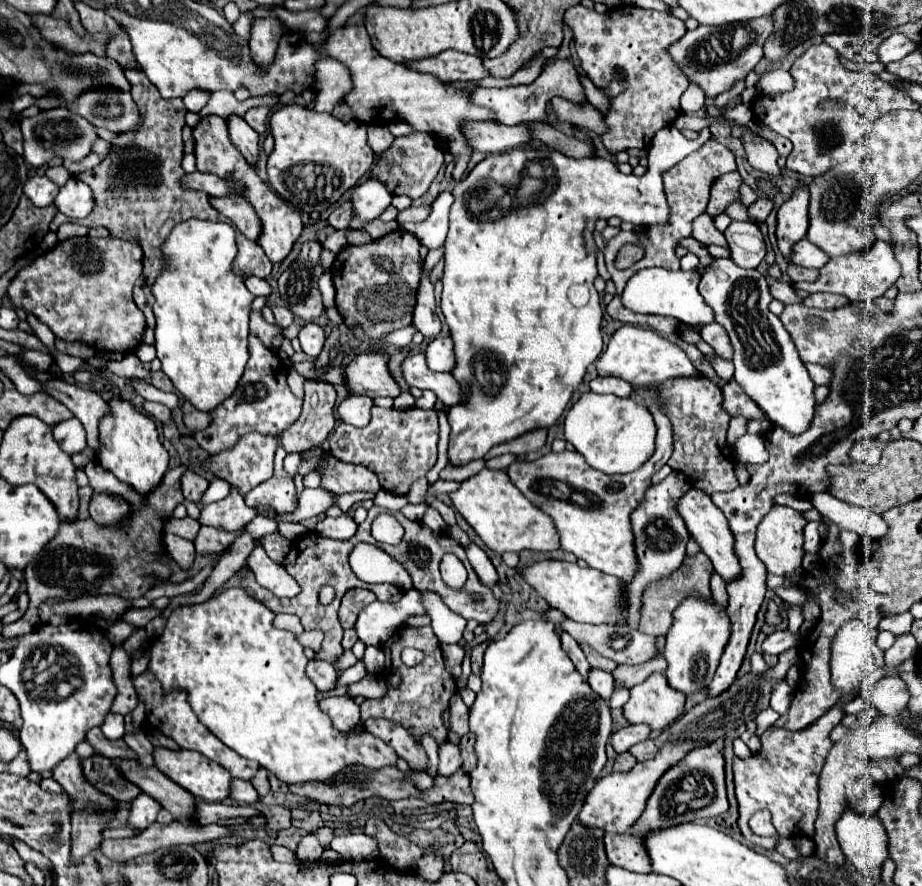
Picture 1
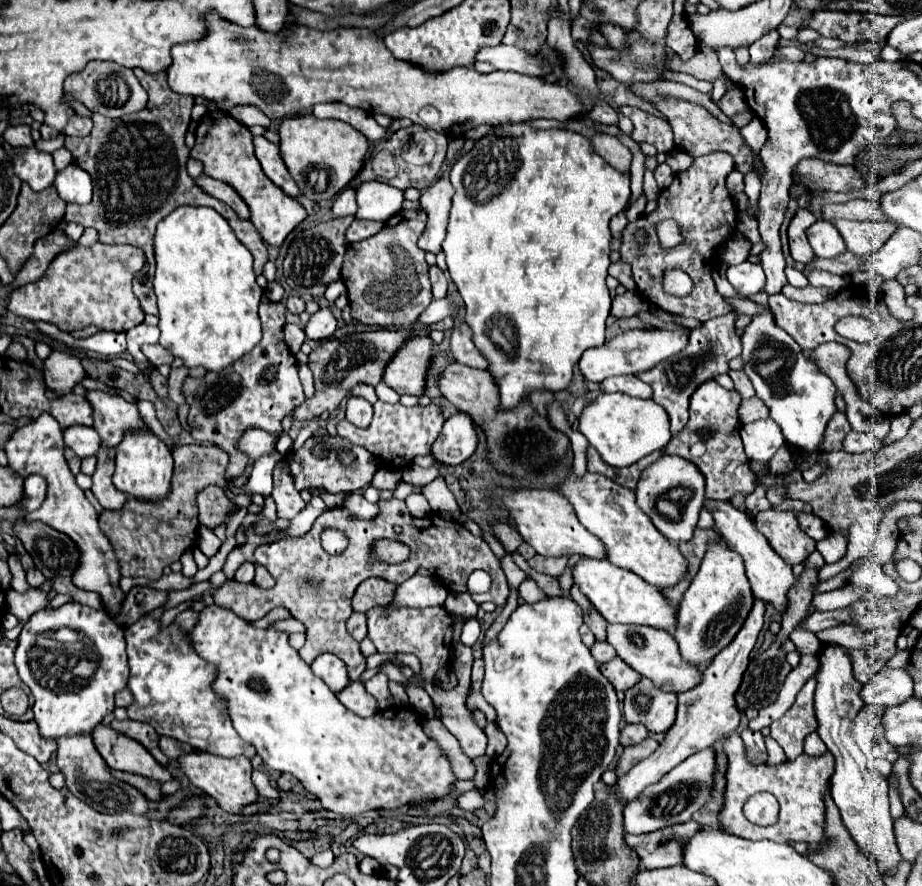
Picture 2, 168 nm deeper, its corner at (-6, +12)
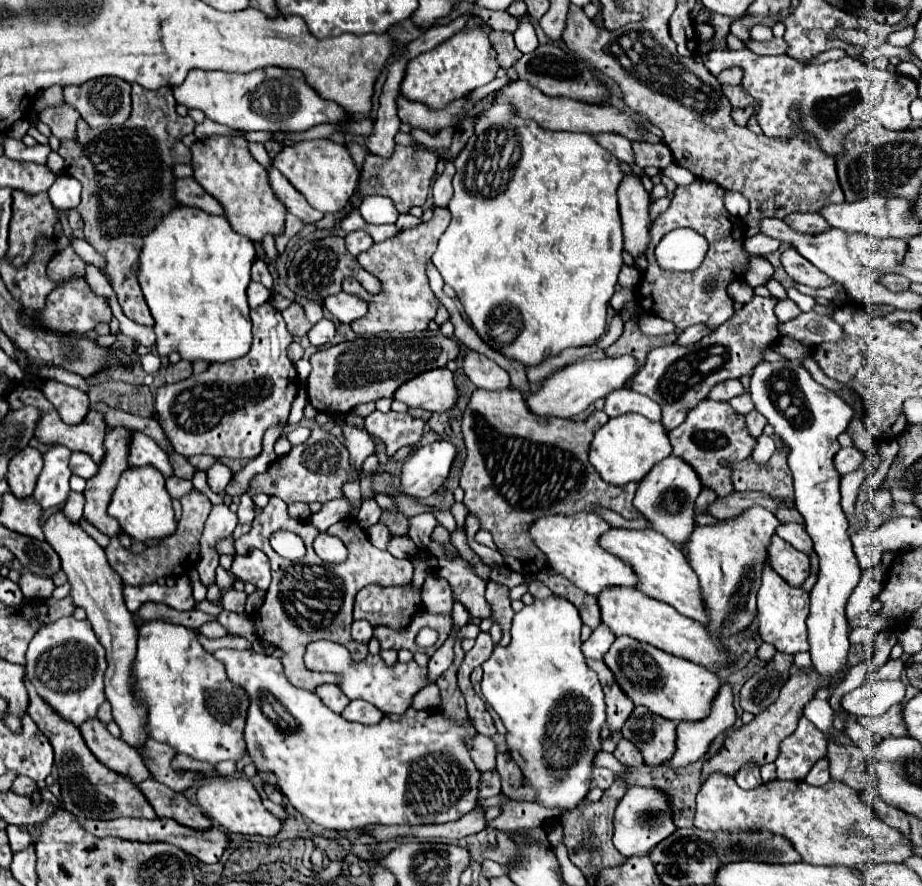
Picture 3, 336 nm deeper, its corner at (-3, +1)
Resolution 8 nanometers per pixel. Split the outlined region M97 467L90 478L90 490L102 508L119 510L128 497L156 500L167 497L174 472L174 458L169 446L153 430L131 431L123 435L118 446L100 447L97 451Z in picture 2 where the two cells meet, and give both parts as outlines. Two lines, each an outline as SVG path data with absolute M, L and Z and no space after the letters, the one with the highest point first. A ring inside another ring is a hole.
M153 430L131 431L114 446L116 469L113 484L128 497L156 500L167 497L174 472L174 458L169 446Z
M100 447L96 455L97 467L90 475L92 479L90 490L106 510L119 510L128 500L128 495L116 489L113 484L112 478L116 469L115 454L114 447Z

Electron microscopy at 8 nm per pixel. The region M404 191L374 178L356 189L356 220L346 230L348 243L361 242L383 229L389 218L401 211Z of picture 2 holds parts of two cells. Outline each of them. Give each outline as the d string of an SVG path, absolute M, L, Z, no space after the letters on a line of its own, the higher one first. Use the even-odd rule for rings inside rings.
M374 178L361 182L356 189L356 219L388 222L389 218L401 211L404 191Z
M356 219L346 230L348 243L361 242L383 229L384 223L381 221L366 221Z

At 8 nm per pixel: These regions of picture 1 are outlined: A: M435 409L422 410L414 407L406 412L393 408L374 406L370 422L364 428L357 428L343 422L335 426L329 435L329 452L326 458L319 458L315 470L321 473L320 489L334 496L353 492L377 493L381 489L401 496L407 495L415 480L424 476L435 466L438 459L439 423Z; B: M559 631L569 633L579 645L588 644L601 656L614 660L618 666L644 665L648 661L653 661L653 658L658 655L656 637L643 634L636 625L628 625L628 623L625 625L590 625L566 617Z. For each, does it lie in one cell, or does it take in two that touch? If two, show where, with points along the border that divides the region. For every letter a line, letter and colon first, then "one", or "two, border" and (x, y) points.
A: two, border (328, 455), (331, 454), (341, 460), (365, 465), (374, 473), (382, 488)
B: one

